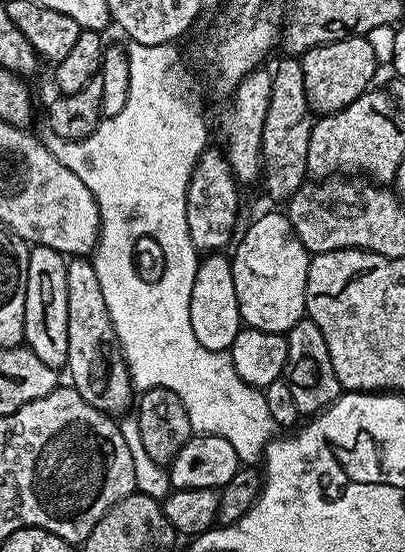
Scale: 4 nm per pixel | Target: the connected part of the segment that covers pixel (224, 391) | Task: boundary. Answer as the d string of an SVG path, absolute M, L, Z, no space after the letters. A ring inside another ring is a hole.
M175 43L128 44L131 94L129 99L125 99L125 107L117 111L117 115L103 117L98 127L80 141L63 139L50 131L44 132L41 140L62 165L69 167L69 171L89 187L99 208L99 239L90 260L101 283L101 295L105 295L105 307L109 307L109 319L119 337L119 348L127 360L131 384L139 391L173 391L173 395L181 399L196 434L229 439L240 462L255 463L262 458L277 429L273 415L269 415L269 406L265 404L263 390L252 389L243 382L233 367L230 352L201 347L201 343L197 343L197 335L193 335L193 323L189 319L189 299L193 295L201 257L195 252L193 239L189 239L185 203L195 165L204 149L208 148L209 141L207 125L191 102L191 73L179 54L179 47ZM144 239L159 245L163 252L163 270L156 281L146 281L137 268L137 246Z

